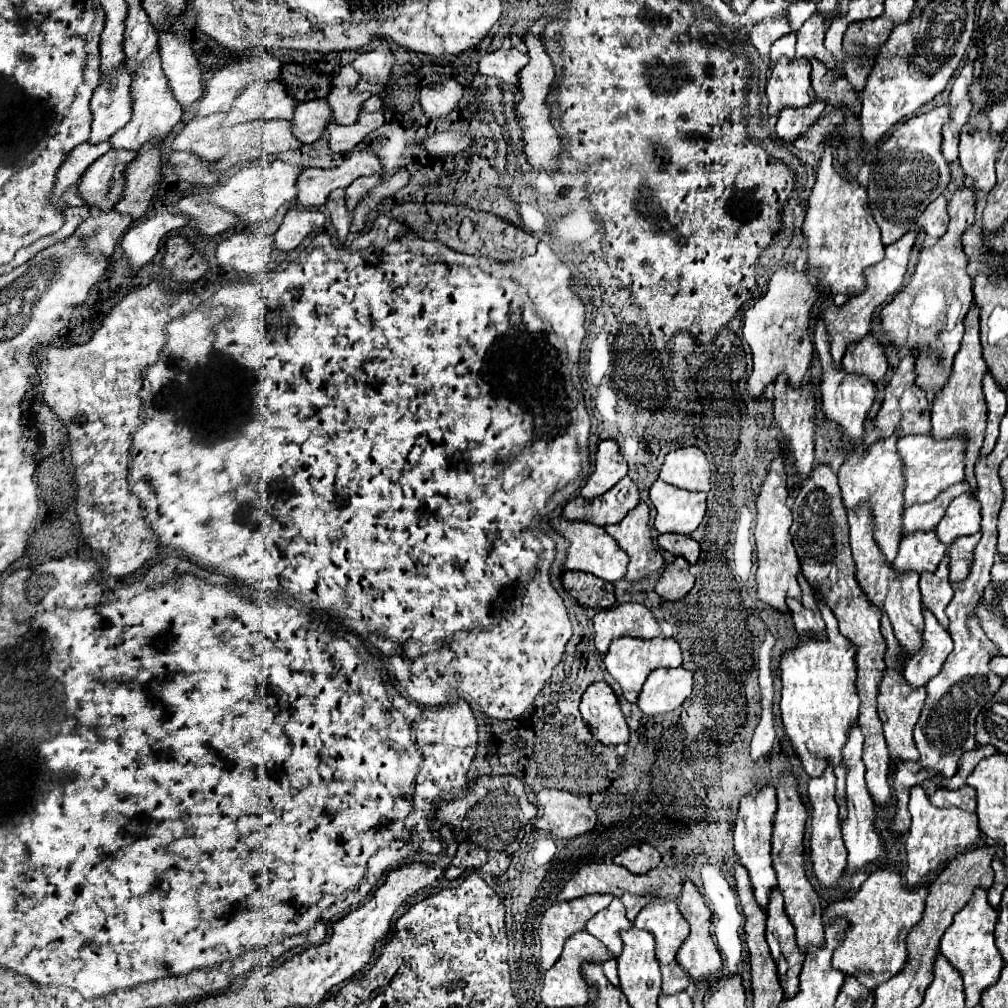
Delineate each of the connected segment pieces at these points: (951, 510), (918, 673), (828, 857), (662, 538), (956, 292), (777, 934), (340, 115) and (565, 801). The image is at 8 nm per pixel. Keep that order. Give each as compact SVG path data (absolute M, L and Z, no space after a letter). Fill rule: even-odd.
M966 494L954 498L936 526L938 538L948 546L954 538L974 534L980 530L980 506L976 504L976 498L970 498Z
M924 610L922 638L924 644L920 652L908 658L904 664L904 680L914 688L922 688L932 676L936 676L946 656L952 652L952 638L948 630L944 630L928 610Z
M828 766L826 772L820 778L812 778L808 784L808 802L810 802L810 860L812 860L812 872L816 880L832 890L844 870L844 860L846 860L846 848L840 832L840 822L838 822L838 804L834 802L834 790L836 790L836 776L832 768Z
M658 534L658 544L662 550L672 552L674 556L686 558L688 564L696 564L698 554L700 554L698 542L684 534Z
M964 186L948 202L948 228L940 240L928 244L920 252L916 272L910 282L888 302L880 312L880 326L894 348L918 350L916 354L916 386L928 396L936 396L946 386L952 362L960 350L960 340L964 334L964 316L972 306L972 278L966 270L968 260L960 248L960 236L968 224L974 224L974 194L972 188Z
M778 888L772 892L766 910L768 910L766 942L770 944L772 958L778 964L778 980L784 990L784 1000L790 1000L798 992L798 974L802 970L804 954L796 946L794 926L784 914L784 900Z
M342 66L342 70L332 78L332 90L326 98L330 112L332 112L332 124L354 124L358 118L360 104L370 96L368 92L356 94L354 86L358 82L358 72L352 66Z
M545 788L536 794L536 802L540 806L540 814L534 820L534 826L550 830L558 838L580 836L580 834L592 830L596 824L596 812L590 808L590 800L584 796L576 796L566 790Z

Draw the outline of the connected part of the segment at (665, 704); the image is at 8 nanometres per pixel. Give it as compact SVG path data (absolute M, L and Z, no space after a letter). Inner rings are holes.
M660 668L648 676L638 696L638 708L644 714L664 714L676 710L690 694L694 674L686 668Z

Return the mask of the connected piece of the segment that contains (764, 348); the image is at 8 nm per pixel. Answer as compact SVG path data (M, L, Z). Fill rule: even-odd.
M790 264L774 272L766 296L744 312L742 336L750 344L754 360L754 370L746 390L754 400L758 400L764 388L780 374L788 378L790 388L800 388L800 382L810 366L814 350L808 320L810 308L816 302L818 294L820 290L816 288L816 280L812 280L812 276L808 276L804 268L796 268L794 264Z

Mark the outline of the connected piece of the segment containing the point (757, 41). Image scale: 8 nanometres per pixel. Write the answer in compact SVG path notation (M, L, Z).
M766 18L760 24L752 26L750 42L758 50L758 54L762 56L762 60L766 62L768 68L772 68L772 62L770 62L770 56L768 56L772 42L776 42L786 32L790 32L788 18Z

